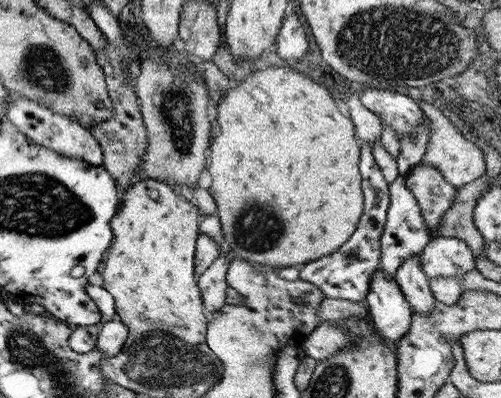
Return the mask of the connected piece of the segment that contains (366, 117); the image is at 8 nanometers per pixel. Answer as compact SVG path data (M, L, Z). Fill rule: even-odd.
M358 94L347 96L343 104L345 104L345 110L353 123L357 141L370 144L371 148L375 141L379 141L381 134L382 126L378 116L363 106Z

